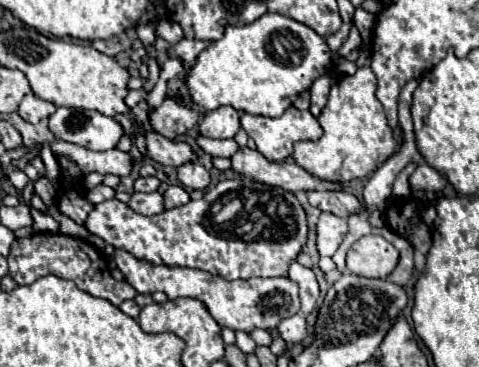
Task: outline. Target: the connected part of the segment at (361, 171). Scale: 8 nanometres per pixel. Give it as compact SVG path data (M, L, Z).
M369 66L357 68L353 76L341 76L331 86L327 106L317 116L323 136L317 142L295 142L295 164L325 182L349 184L355 178L371 176L395 152L397 146L375 90L377 78Z

